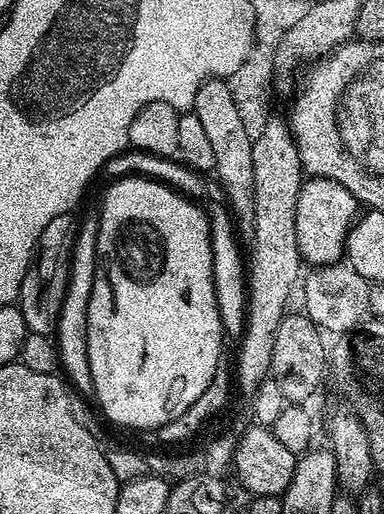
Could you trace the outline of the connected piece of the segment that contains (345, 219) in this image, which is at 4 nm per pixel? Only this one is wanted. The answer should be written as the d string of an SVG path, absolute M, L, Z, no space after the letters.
M326 177L302 180L297 196L297 238L302 258L310 266L331 265L342 260L349 230L359 216L359 203L347 187Z

